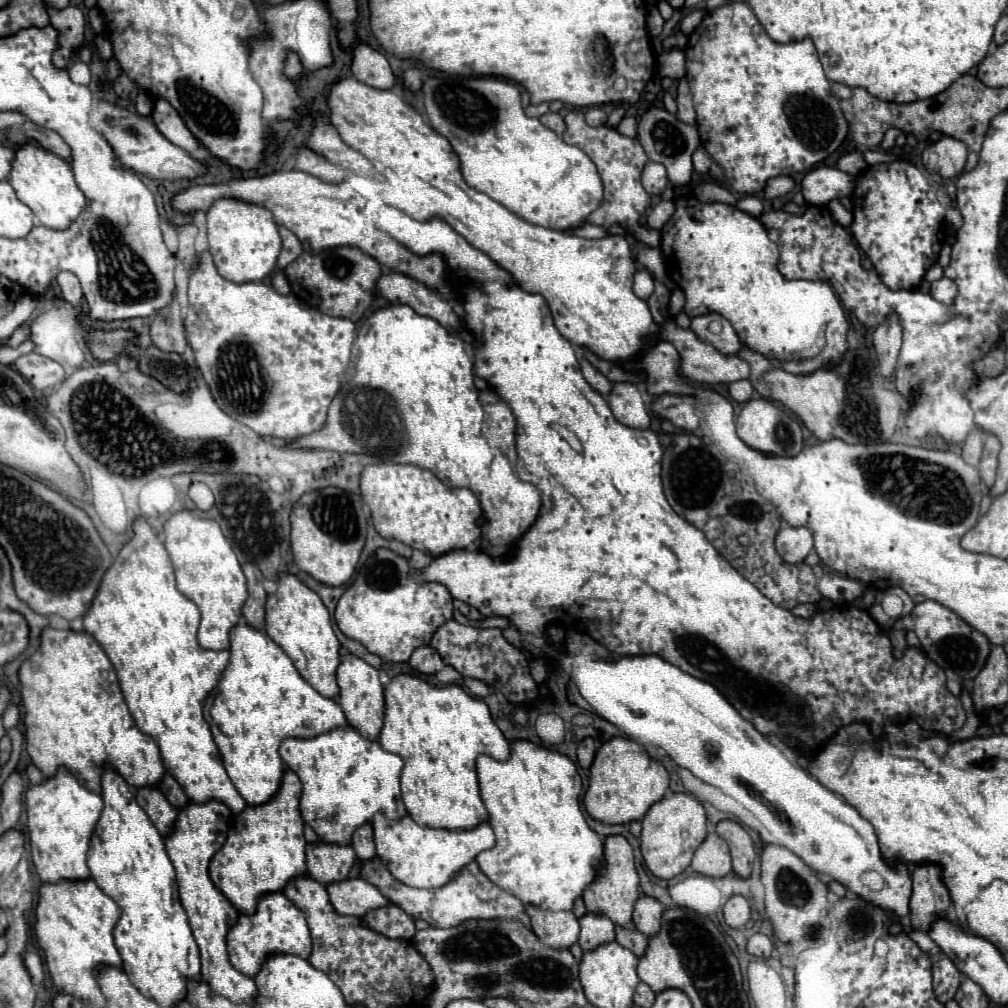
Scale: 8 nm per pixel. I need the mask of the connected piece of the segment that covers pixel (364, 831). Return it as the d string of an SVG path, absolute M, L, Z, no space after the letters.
M363 824L361 828L355 830L351 846L353 846L357 858L363 860L363 862L373 860L377 856L375 854L375 842L373 842L373 828L371 828L371 824Z

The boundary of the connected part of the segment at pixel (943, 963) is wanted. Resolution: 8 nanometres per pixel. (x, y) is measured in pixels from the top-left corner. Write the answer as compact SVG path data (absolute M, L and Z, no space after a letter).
M941 956L933 964L933 988L935 988L937 1000L943 1004L953 1000L959 984L961 984L961 972L947 956Z

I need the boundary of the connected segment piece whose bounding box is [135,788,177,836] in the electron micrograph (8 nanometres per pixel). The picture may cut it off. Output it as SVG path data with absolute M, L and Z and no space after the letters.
M139 788L135 790L137 804L145 810L149 820L155 824L161 836L167 836L177 820L177 810L167 804L167 798L157 788Z

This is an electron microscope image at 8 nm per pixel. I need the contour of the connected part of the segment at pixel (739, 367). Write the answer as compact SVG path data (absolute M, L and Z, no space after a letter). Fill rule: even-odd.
M669 320L669 322L665 322L661 326L661 338L669 340L677 348L677 352L681 354L681 368L679 368L679 372L681 372L681 376L685 380L699 382L699 384L731 384L731 382L749 378L751 370L749 370L749 364L743 358L739 358L735 354L733 356L725 356L725 354L717 352L711 344L699 340L695 336L695 332L679 328L673 320Z

